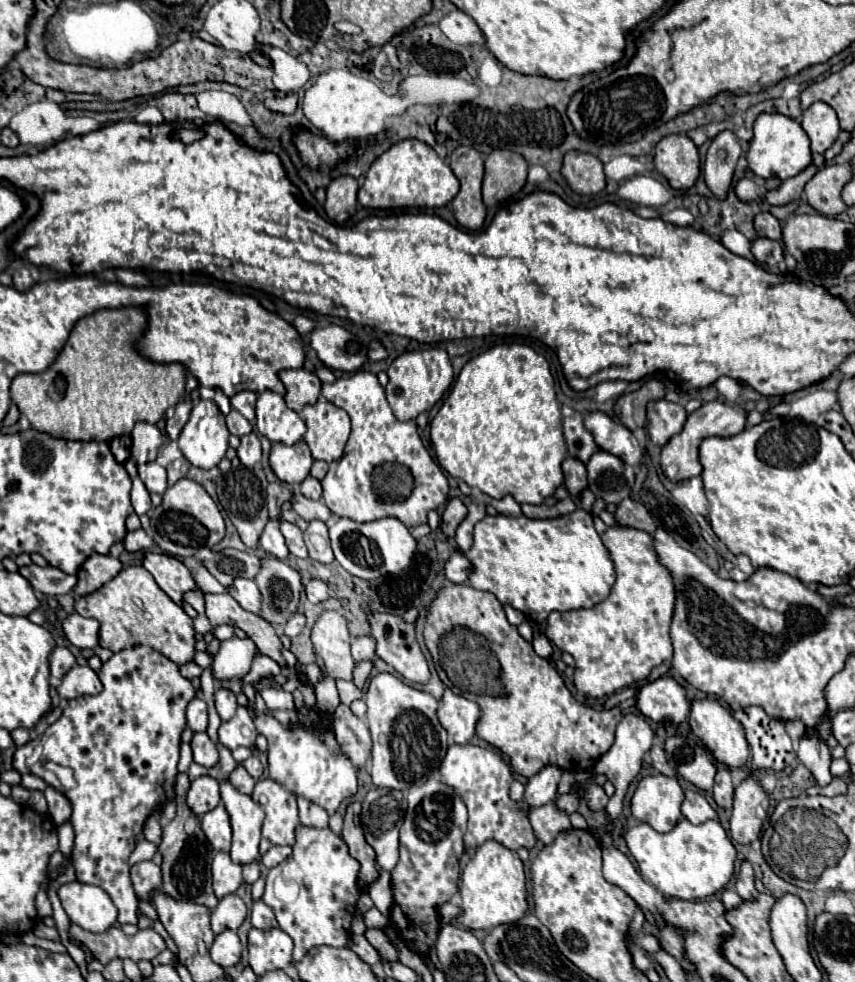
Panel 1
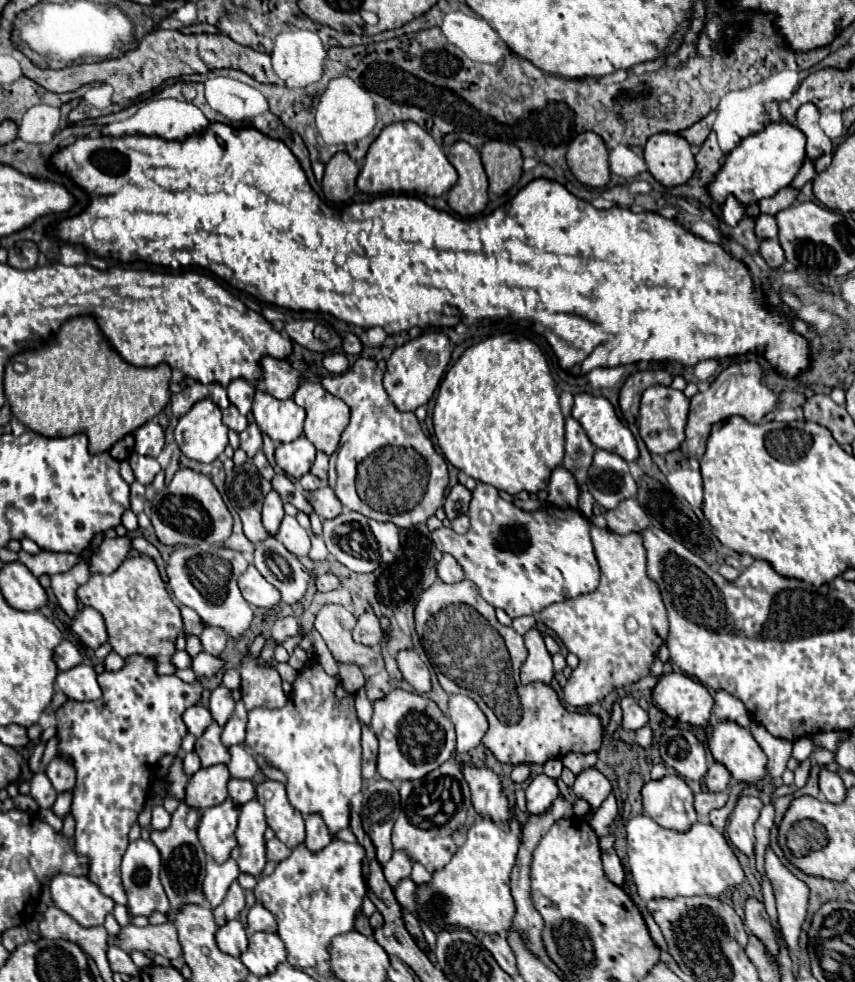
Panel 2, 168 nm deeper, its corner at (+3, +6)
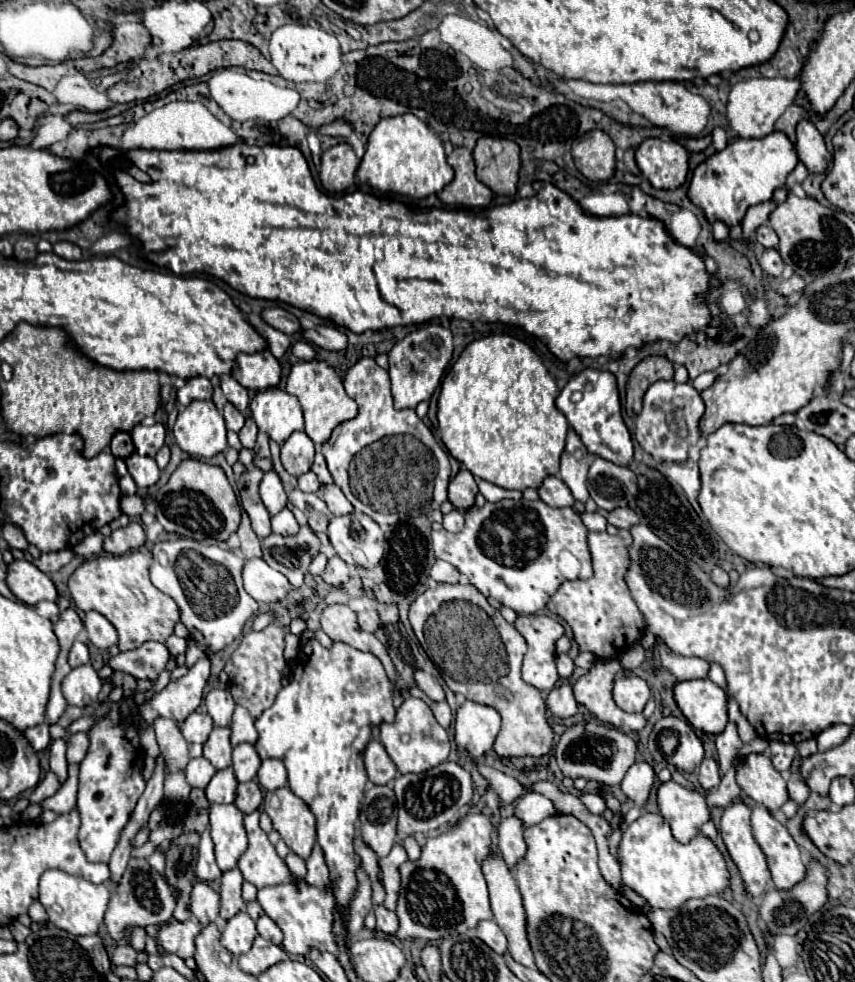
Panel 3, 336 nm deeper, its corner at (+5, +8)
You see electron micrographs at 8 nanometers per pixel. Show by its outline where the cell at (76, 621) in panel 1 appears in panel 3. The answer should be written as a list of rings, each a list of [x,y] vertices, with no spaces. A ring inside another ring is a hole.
[[[86,612],[84,628],[88,630],[88,638],[96,648],[108,650],[110,646],[118,644],[118,632],[116,628],[100,614],[100,612]]]

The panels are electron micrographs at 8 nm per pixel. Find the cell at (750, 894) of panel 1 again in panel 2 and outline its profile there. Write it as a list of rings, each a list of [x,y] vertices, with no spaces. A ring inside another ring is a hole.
[[[752,896],[746,898],[746,902],[744,902],[744,926],[746,926],[748,932],[756,934],[766,944],[770,954],[778,954],[776,936],[774,936],[774,930],[770,926],[766,908],[760,900],[756,900]]]

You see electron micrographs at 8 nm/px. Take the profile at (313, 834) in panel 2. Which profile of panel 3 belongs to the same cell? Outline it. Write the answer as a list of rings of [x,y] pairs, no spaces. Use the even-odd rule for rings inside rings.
[[[318,844],[312,850],[312,856],[306,860],[306,866],[308,866],[308,874],[306,874],[304,880],[310,886],[318,886],[322,890],[328,890],[328,882],[330,882],[328,874],[330,872],[328,872],[328,866],[324,862],[324,854],[322,854],[322,850],[320,850]]]

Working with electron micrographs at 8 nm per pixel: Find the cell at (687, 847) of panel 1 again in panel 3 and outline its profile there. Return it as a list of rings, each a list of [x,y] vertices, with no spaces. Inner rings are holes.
[[[642,814],[632,822],[622,834],[616,860],[620,864],[622,884],[646,900],[646,906],[642,906],[644,912],[648,912],[648,906],[674,910],[690,898],[720,894],[730,884],[726,862],[714,842],[702,834],[694,836],[688,844],[676,842],[662,814]]]

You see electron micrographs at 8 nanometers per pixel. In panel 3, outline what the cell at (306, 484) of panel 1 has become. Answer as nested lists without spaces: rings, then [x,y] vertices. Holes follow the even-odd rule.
[[[306,472],[306,474],[298,476],[298,488],[300,488],[302,492],[318,492],[320,486],[322,486],[322,484],[320,484],[320,480],[316,478],[314,472]]]

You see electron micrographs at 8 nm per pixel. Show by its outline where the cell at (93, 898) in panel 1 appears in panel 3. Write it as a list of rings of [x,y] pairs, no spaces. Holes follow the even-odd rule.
[[[46,870],[40,878],[40,904],[48,914],[48,922],[76,936],[98,934],[110,900],[108,884],[94,884],[84,878],[66,874],[64,870]]]

